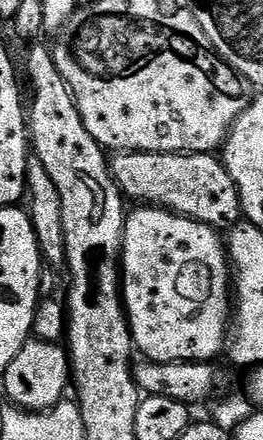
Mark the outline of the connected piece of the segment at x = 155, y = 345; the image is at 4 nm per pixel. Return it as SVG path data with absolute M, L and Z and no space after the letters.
M137 205L125 216L125 232L121 242L121 277L123 280L123 302L125 314L129 316L129 328L133 334L133 346L141 351L150 363L207 363L216 360L217 354L224 352L227 340L231 335L231 316L235 311L235 303L231 298L231 260L227 254L227 243L219 236L218 228L208 227L194 219L176 215L174 211L166 211L163 207Z

